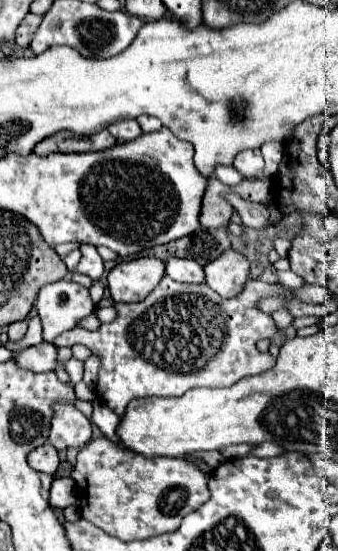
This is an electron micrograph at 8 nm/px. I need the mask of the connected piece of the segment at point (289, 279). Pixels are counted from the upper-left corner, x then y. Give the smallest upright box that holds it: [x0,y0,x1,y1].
[279,269,305,287]

